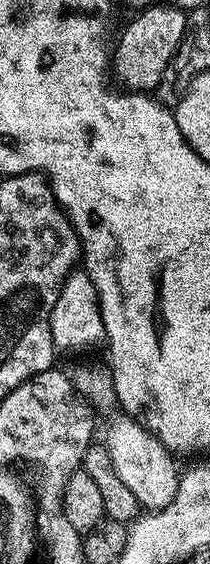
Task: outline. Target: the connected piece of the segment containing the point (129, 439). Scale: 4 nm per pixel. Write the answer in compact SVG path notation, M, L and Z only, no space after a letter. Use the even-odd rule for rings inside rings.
M120 419L109 428L107 447L111 454L111 464L115 466L119 478L130 488L131 494L135 494L142 509L149 512L163 510L163 506L168 506L171 498L178 496L181 491L182 473L177 472L178 461L174 453L167 451L163 442L151 435L138 420Z

